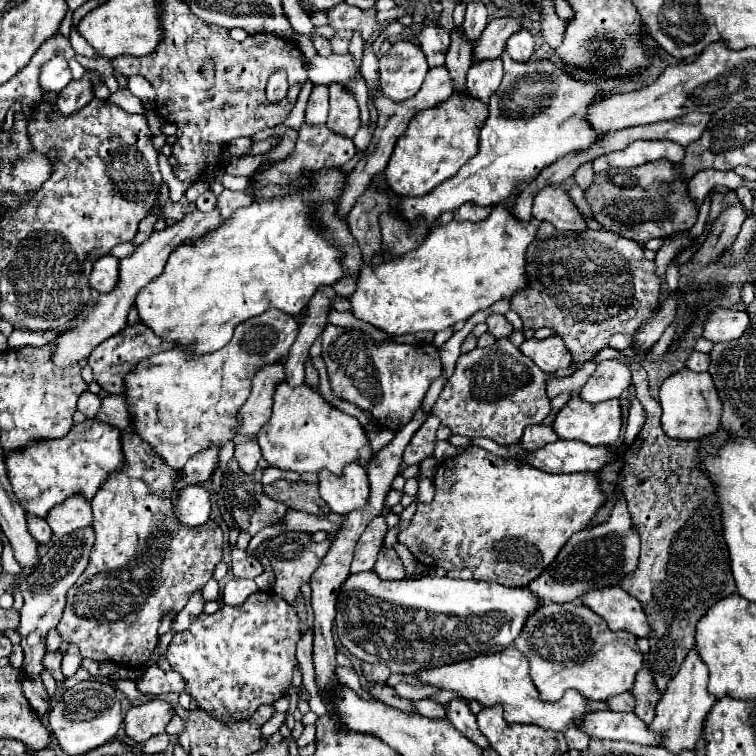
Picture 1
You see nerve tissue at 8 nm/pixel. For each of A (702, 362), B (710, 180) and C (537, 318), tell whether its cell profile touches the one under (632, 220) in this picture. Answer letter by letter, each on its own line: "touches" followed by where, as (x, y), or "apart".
A: apart
B: touches (691, 195)
C: touches (624, 236)

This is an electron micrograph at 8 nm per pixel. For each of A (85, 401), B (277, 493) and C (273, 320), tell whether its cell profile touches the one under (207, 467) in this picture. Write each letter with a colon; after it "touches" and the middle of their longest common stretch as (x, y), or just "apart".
A: apart
B: apart
C: touches (199, 452)

